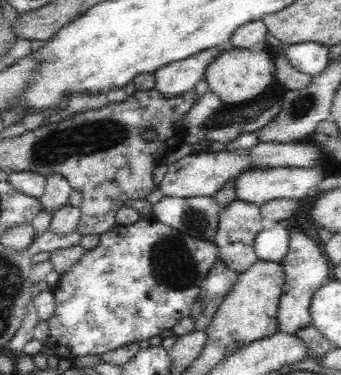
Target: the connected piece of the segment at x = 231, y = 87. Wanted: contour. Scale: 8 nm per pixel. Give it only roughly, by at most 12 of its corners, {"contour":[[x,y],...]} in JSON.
{"contour":[[231,46],[203,79],[225,103],[248,103],[276,82],[267,47]]}

